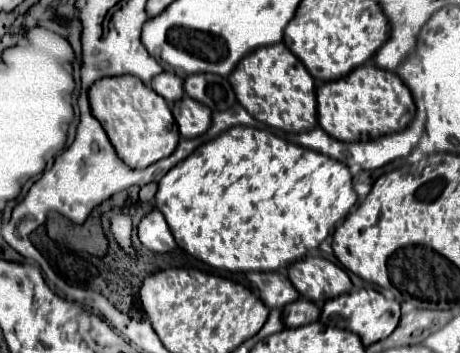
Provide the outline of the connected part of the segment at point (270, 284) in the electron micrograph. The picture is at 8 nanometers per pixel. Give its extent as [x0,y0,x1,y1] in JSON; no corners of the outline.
[248,271,300,309]

